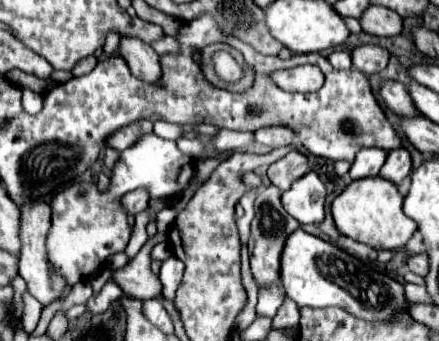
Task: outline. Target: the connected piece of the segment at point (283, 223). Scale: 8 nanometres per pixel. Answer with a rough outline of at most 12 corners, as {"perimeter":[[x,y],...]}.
{"perimeter":[[264,187],[248,239],[258,285],[280,281],[278,255],[300,225]]}

